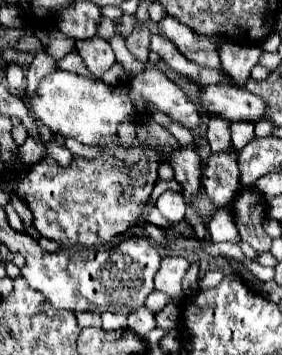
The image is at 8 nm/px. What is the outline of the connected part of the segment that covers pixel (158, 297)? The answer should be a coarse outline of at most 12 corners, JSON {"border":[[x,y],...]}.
{"border":[[162,291],[146,297],[146,307],[158,313],[172,299]]}

